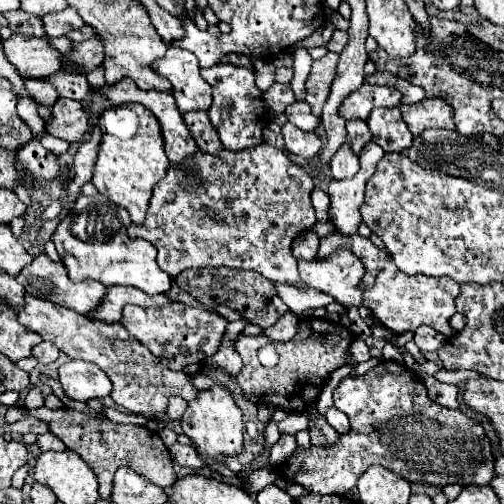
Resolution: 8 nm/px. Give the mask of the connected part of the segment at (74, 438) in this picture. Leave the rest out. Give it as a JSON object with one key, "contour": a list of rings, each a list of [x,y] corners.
{"contour":[[[40,407],[40,409],[32,409],[30,411],[32,417],[38,417],[40,421],[46,421],[50,431],[62,439],[62,443],[78,453],[80,457],[86,459],[86,463],[90,465],[90,469],[96,473],[98,483],[100,483],[100,497],[102,499],[110,499],[112,493],[112,479],[118,467],[128,465],[130,469],[138,471],[142,477],[146,477],[148,481],[156,483],[158,487],[170,487],[176,481],[176,473],[174,473],[174,461],[170,457],[170,451],[166,449],[166,445],[162,443],[162,439],[158,437],[158,433],[146,429],[146,427],[138,427],[138,425],[122,425],[122,423],[114,423],[114,421],[100,421],[92,415],[74,411],[74,409],[48,409],[48,407]]]}

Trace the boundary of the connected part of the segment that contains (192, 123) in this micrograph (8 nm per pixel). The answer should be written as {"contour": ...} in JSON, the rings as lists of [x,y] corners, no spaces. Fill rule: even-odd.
{"contour":[[[188,111],[182,115],[182,119],[184,119],[184,123],[186,123],[186,127],[188,127],[188,131],[200,151],[216,153],[222,147],[214,127],[210,125],[206,111]]]}

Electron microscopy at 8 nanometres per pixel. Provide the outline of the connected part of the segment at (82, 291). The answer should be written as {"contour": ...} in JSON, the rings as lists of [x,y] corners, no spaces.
{"contour":[[[44,253],[38,255],[38,257],[34,257],[34,261],[32,261],[28,267],[24,267],[16,279],[24,285],[24,289],[26,289],[30,295],[36,295],[36,297],[48,299],[48,301],[52,301],[52,303],[56,303],[56,305],[74,309],[74,311],[80,313],[80,315],[86,315],[88,311],[96,309],[96,307],[100,305],[104,293],[106,293],[106,287],[104,287],[102,283],[96,283],[96,281],[74,283],[74,281],[70,281],[68,275],[66,275],[64,263],[52,261],[52,259],[46,257]]]}

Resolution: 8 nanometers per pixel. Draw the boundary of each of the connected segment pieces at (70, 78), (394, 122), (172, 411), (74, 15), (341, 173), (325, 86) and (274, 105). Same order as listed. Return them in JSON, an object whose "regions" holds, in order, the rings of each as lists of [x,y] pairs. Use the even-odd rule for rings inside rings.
{"regions":[[[[58,71],[54,75],[48,77],[48,83],[52,83],[60,97],[68,97],[68,99],[74,99],[74,101],[84,101],[88,93],[92,93],[92,87],[86,79],[86,75],[82,73],[66,73],[66,71]]],[[[388,107],[388,109],[374,109],[368,117],[368,127],[374,133],[374,141],[386,151],[402,151],[410,147],[414,135],[410,133],[408,125],[402,119],[400,107]]],[[[172,397],[172,399],[168,401],[166,415],[168,415],[170,419],[180,419],[182,413],[184,413],[184,409],[186,409],[186,401],[180,399],[180,397]]],[[[66,7],[64,11],[44,15],[42,25],[44,25],[44,33],[48,37],[62,37],[74,29],[80,29],[84,25],[84,21],[80,19],[80,15],[74,7]]],[[[344,143],[332,157],[332,163],[330,163],[330,169],[332,169],[332,177],[334,179],[346,179],[346,177],[354,177],[360,169],[360,163],[358,163],[358,155]]],[[[328,53],[312,63],[312,71],[306,79],[304,101],[310,103],[312,115],[316,117],[322,115],[322,105],[330,95],[330,85],[336,77],[336,65],[338,65],[338,53]]],[[[274,83],[268,91],[264,91],[264,103],[272,113],[284,113],[284,109],[294,101],[296,101],[296,97],[294,97],[290,85]]]]}

